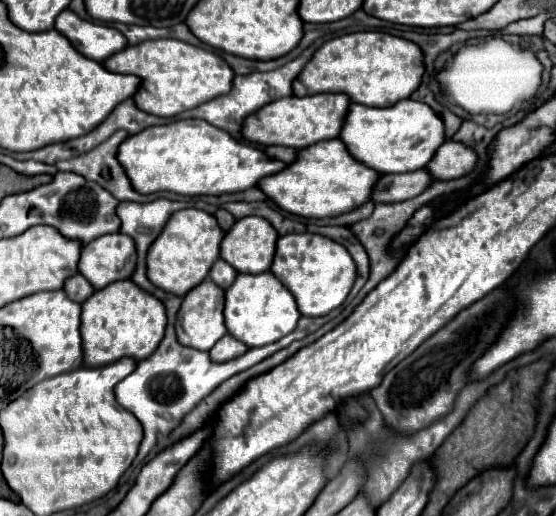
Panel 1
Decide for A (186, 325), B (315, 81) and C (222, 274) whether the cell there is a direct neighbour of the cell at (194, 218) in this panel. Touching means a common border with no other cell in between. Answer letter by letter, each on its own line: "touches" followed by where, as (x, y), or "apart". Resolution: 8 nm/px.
A: touches (194, 286)
B: apart
C: touches (212, 266)

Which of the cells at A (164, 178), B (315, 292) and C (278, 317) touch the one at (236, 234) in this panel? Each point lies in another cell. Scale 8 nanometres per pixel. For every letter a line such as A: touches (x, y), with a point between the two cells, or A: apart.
A: apart
B: touches (274, 253)
C: touches (253, 273)

